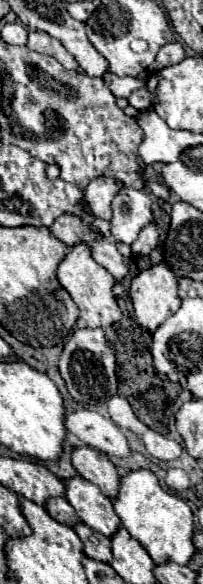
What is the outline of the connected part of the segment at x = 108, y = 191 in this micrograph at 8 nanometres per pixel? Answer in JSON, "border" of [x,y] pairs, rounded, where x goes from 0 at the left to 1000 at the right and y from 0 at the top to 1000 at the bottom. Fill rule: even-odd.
{"border":[[[493,301],[493,305],[463,305],[424,329],[414,329],[414,339],[424,346],[443,349],[453,363],[473,373],[502,373],[502,377],[542,377],[552,370],[552,360],[542,360],[542,346],[552,339],[581,332],[581,325],[601,322],[601,312],[562,308],[562,305],[532,305],[532,301]]]}

